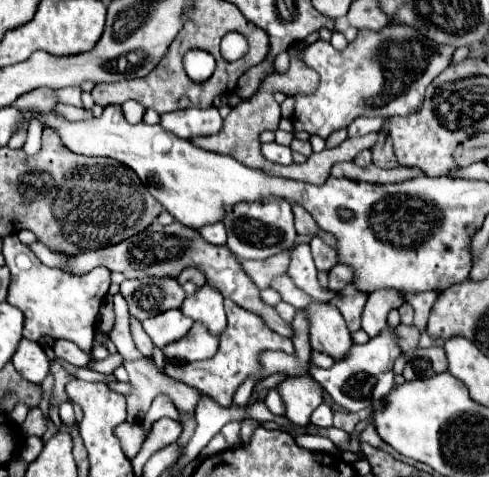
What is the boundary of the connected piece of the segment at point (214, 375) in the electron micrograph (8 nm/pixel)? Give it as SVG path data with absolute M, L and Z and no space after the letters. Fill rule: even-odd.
M229 299L224 300L224 308L227 316L227 326L225 331L219 337L219 351L205 361L193 361L193 363L165 363L165 373L171 375L175 381L183 381L189 387L201 389L203 393L211 395L219 405L229 407L231 405L231 397L237 391L237 387L247 381L249 377L259 377L259 373L263 371L261 363L259 363L259 355L263 351L283 351L293 355L295 347L293 341L289 337L281 337L277 335L273 329L269 329L257 315L241 309L239 305L235 305Z

